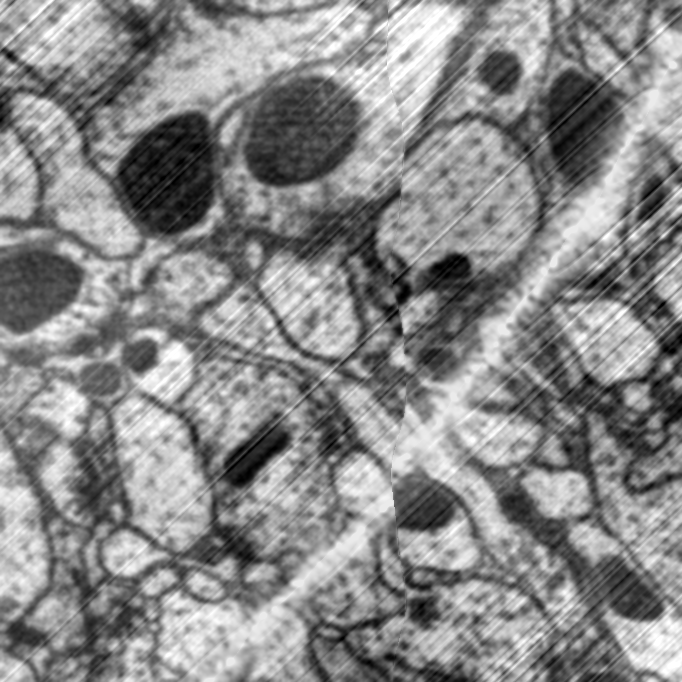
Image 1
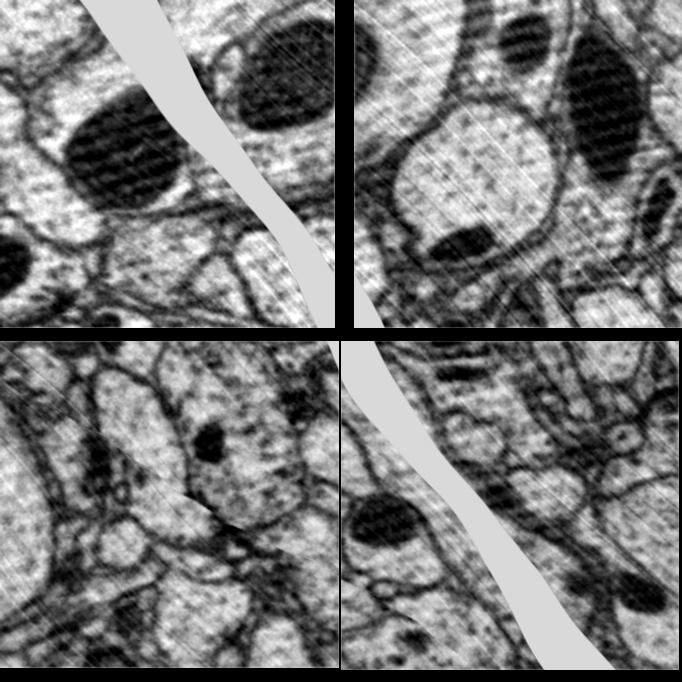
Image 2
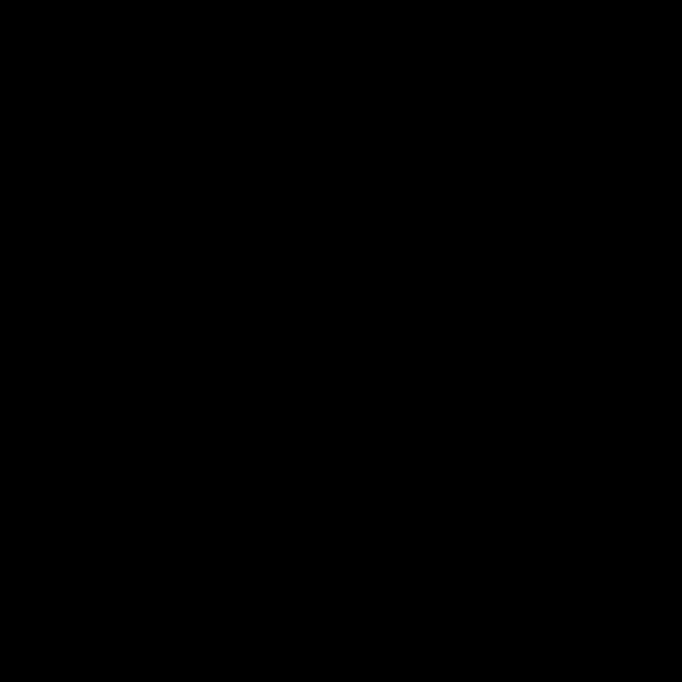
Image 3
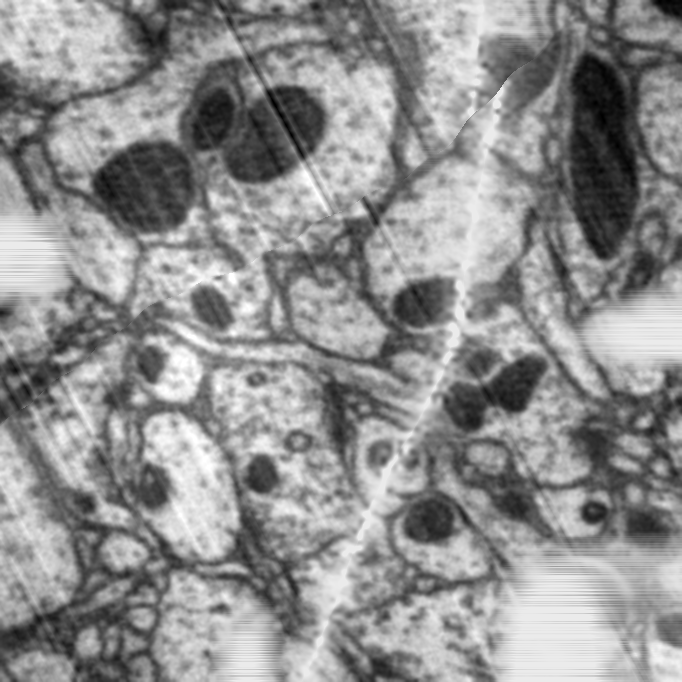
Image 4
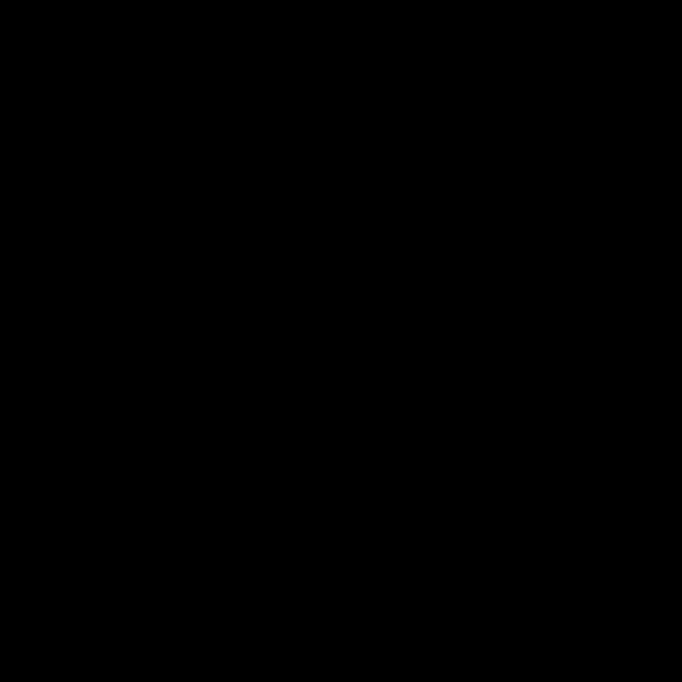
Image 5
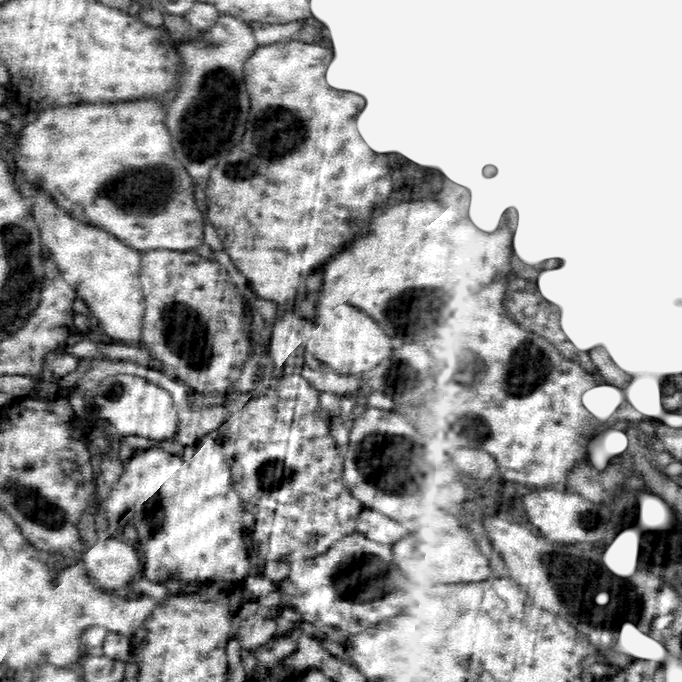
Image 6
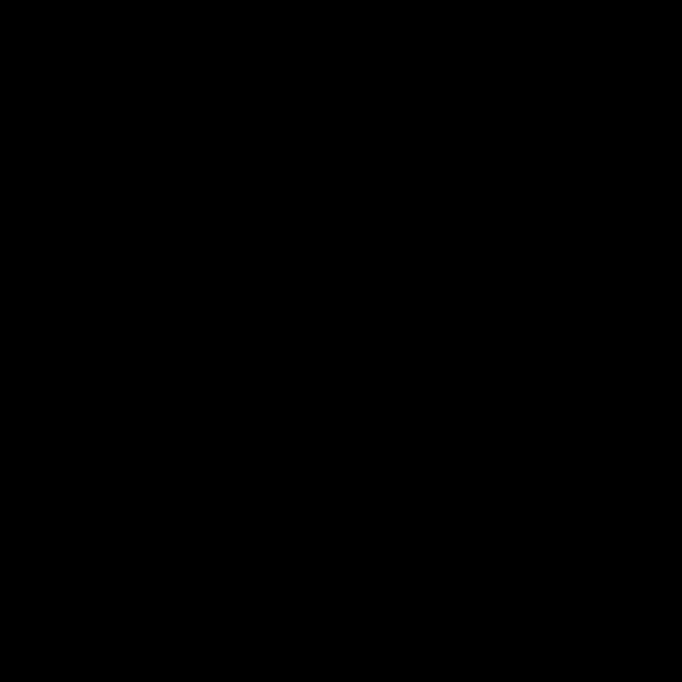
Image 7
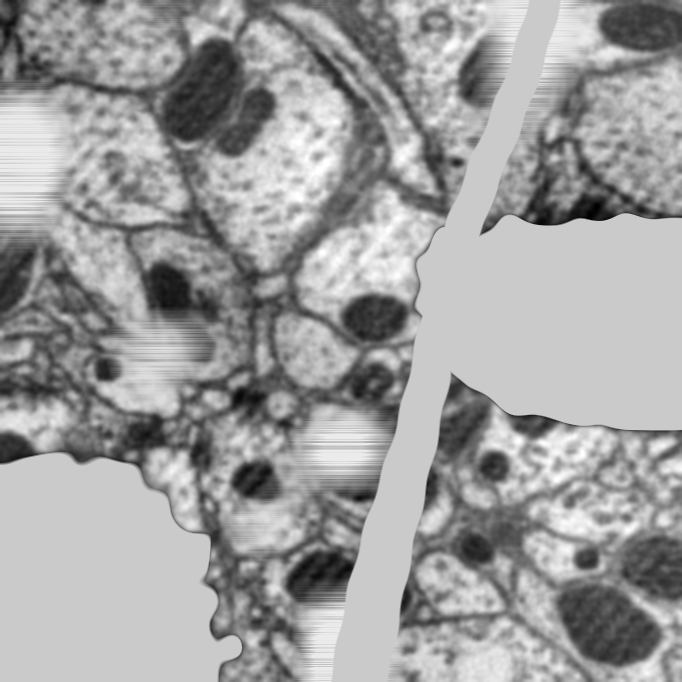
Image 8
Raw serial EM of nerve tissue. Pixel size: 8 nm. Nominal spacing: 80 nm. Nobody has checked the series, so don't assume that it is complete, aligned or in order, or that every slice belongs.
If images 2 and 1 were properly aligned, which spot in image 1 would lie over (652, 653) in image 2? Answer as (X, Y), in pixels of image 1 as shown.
(654, 667)

